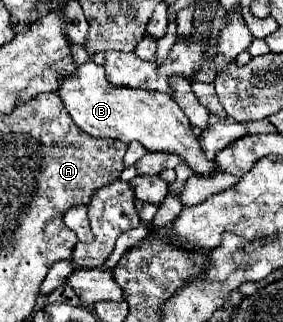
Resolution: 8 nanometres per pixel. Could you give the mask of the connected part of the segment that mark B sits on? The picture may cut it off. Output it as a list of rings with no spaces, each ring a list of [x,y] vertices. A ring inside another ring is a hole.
[[[93,62],[81,64],[75,74],[67,76],[59,86],[59,96],[73,118],[73,122],[87,134],[97,138],[113,138],[125,144],[137,140],[147,152],[169,152],[179,158],[197,174],[211,176],[217,168],[215,160],[207,160],[199,138],[193,134],[187,116],[177,108],[175,100],[167,94],[147,92],[147,90],[131,90],[131,88],[111,88],[107,84],[103,68]]]

